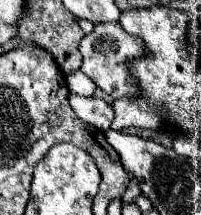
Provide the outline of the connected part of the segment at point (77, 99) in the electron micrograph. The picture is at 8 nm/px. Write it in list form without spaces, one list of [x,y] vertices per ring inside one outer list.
[[[69,94],[69,104],[73,108],[73,112],[87,124],[97,126],[99,130],[109,130],[111,122],[115,118],[115,112],[111,108],[111,104],[107,104],[105,100],[99,98],[85,98],[79,94]]]

